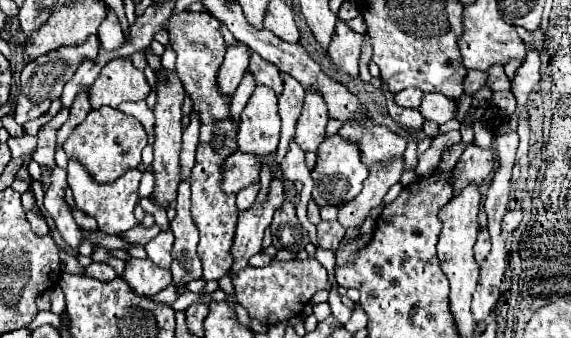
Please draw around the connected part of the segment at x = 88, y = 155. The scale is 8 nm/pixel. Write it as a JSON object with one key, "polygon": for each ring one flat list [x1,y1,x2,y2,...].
{"polygon":[[103,106,101,110,91,110,89,116,73,130,73,134,63,144,63,150,69,158,79,160,95,182,111,184,121,174,131,168,137,168,141,162,141,150,147,146,145,126,131,114,125,114,117,108]]}

